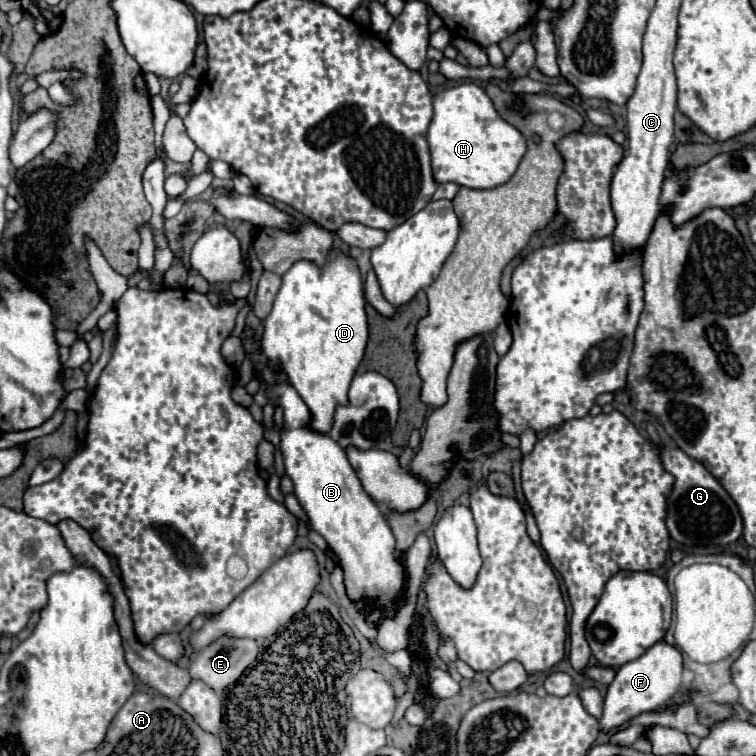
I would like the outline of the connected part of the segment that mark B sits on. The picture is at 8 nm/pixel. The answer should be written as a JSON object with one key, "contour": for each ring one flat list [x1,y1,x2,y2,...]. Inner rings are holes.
{"contour":[[266,361,258,363,256,369,270,385,270,401,284,409,280,449,284,455,286,475,294,483,294,495,306,511,312,529,326,539,330,551,338,557,344,571,348,599,364,617,368,627,378,629,384,619,396,617,402,591,406,589,406,569,398,557,400,553,396,551,392,529,388,527,388,521,380,513,378,505,360,487,360,481,346,459,346,451,332,441,330,435,320,435,308,429,310,411,286,377,278,375,278,371,270,371]]}

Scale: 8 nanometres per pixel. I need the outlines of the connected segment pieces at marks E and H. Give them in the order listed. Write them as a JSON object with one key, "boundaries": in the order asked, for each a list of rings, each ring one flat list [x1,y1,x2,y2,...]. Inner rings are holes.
{"boundaries":[[[222,635,198,653,188,671,192,679,202,679,216,693,222,693,242,677,242,673,256,661,258,653,258,641]],[[460,83,434,97,434,117,428,127,432,173,436,183,456,183,468,189,504,185,526,153,524,135,500,119,486,91,474,83]]]}

